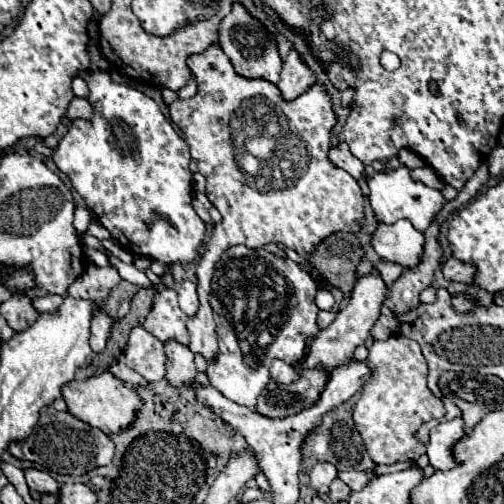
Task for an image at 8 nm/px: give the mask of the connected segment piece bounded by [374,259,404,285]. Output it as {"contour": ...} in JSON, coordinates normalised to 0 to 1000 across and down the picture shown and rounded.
{"contour":[[[754,514],[754,518],[742,522],[742,542],[754,542],[754,550],[758,550],[758,558],[766,565],[782,562],[798,546],[798,538],[802,534],[794,534],[794,526],[778,526],[774,518],[762,518],[762,514]]]}

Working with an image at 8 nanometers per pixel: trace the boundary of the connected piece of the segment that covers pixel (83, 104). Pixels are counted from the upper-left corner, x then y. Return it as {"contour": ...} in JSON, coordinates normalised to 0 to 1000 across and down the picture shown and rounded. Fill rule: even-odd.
{"contour":[[[147,192],[147,196],[139,200],[139,208],[135,208],[131,232],[135,232],[139,240],[147,240],[147,236],[183,236],[183,212],[179,212],[179,204],[175,204],[171,196]]]}

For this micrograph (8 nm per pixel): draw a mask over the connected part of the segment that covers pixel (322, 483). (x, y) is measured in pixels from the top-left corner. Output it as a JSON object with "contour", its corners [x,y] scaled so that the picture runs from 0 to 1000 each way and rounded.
{"contour":[[[647,915],[639,919],[627,919],[615,935],[615,962],[639,982],[639,978],[651,978],[651,966],[655,958],[667,950],[667,927],[663,923],[651,923]]]}

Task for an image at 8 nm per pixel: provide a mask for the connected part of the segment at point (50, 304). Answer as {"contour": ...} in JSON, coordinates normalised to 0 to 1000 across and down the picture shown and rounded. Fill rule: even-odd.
{"contour":[[[91,585],[83,593],[63,597],[63,605],[75,621],[107,621],[119,609],[119,601],[123,601],[123,589],[115,589],[115,585]]]}

